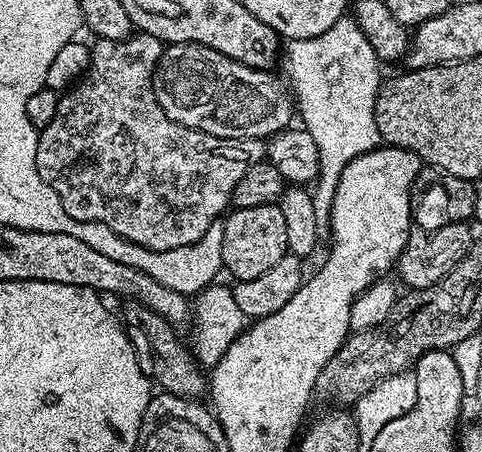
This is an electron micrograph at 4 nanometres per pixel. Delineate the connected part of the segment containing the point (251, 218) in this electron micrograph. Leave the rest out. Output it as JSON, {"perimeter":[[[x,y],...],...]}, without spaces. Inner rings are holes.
{"perimeter":[[[278,204],[235,208],[226,213],[222,221],[221,258],[223,268],[232,276],[232,281],[258,278],[270,270],[281,258],[288,255],[285,238],[285,214],[281,214]]]}

